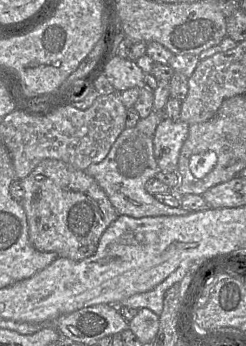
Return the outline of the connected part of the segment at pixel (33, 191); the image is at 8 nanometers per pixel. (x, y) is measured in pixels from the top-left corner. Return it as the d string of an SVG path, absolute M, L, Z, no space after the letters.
M44 159L24 179L20 180L24 196L20 202L28 224L29 240L40 252L54 252L61 258L80 261L96 252L99 240L105 230L118 218L106 193L97 182L84 171L56 159Z

